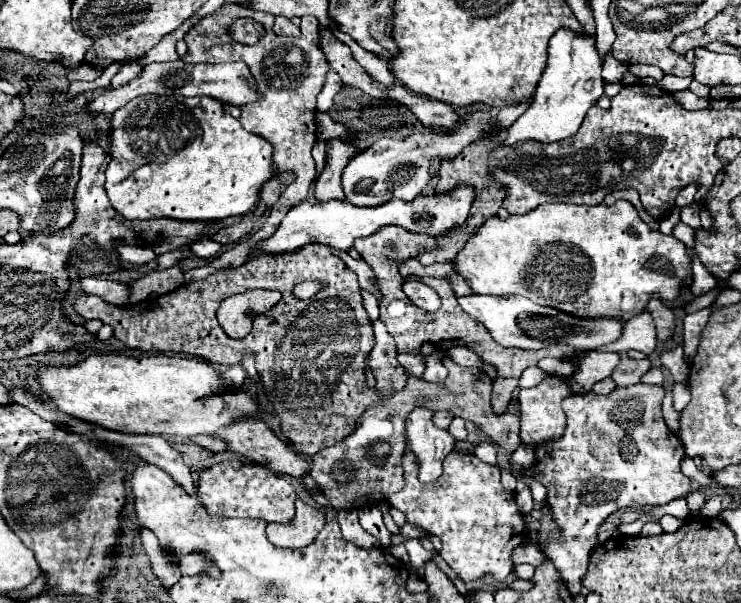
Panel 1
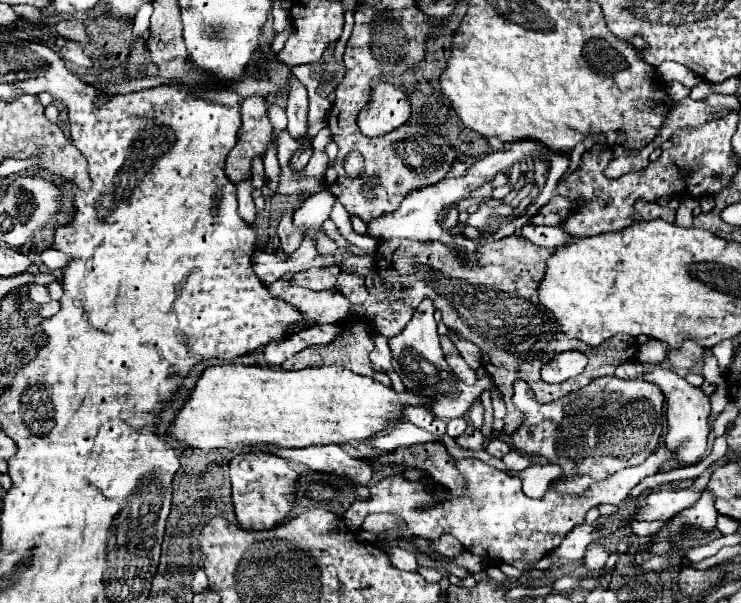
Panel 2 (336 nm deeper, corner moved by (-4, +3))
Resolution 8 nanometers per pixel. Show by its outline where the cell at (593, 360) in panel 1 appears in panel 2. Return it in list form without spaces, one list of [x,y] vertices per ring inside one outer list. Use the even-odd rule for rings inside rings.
[[[656,366],[654,370],[644,374],[644,380],[654,382],[662,388],[666,396],[666,416],[668,416],[668,432],[664,436],[666,448],[672,452],[672,458],[678,466],[690,466],[700,462],[706,456],[706,444],[710,434],[710,398],[696,386],[690,386],[682,376],[664,370],[662,366]]]

